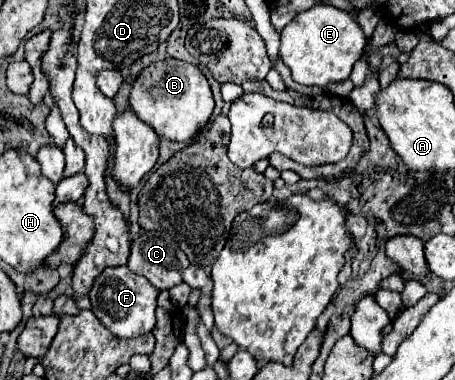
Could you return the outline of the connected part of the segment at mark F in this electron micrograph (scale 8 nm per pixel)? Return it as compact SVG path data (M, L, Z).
M128 266L118 268L106 268L96 280L90 290L90 302L92 312L98 316L98 320L118 338L136 338L142 334L152 332L156 324L156 296L158 290L144 278L128 270Z

